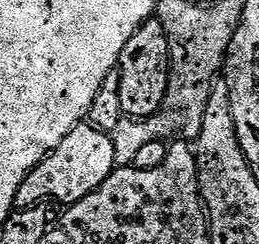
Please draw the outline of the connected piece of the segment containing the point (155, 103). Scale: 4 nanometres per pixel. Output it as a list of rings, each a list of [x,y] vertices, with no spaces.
[[[153,17],[134,34],[120,56],[118,66],[118,101],[125,116],[135,121],[146,119],[160,112],[165,99],[170,73],[170,43],[164,27]]]

